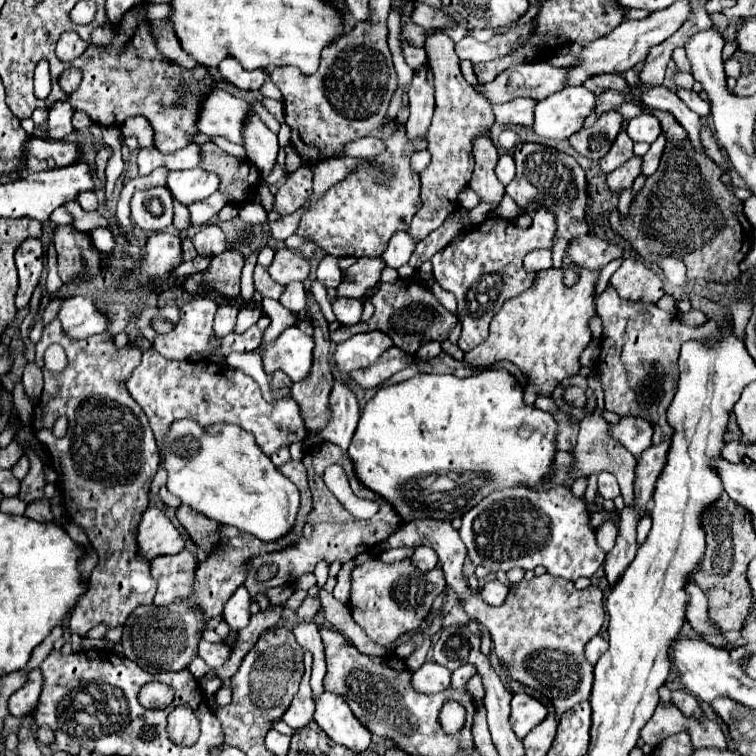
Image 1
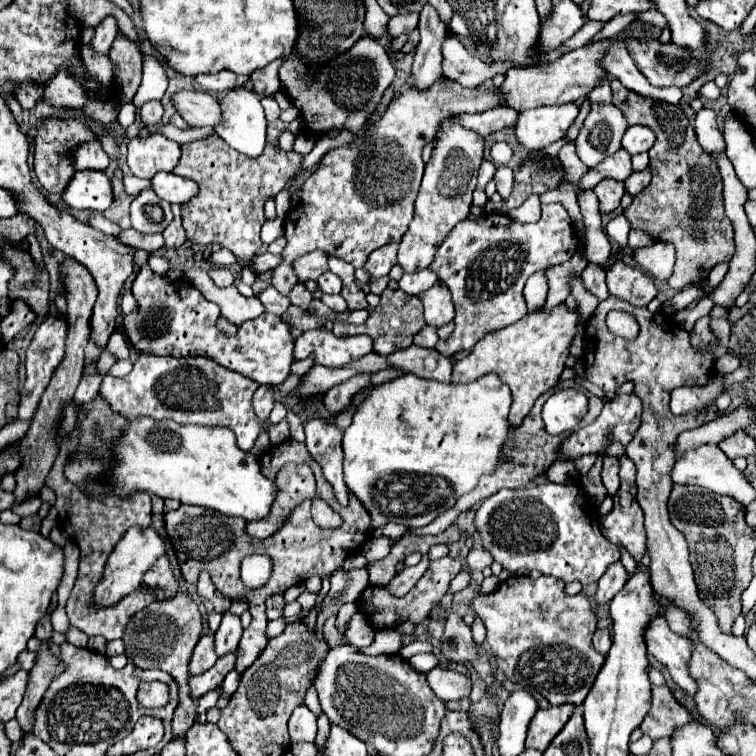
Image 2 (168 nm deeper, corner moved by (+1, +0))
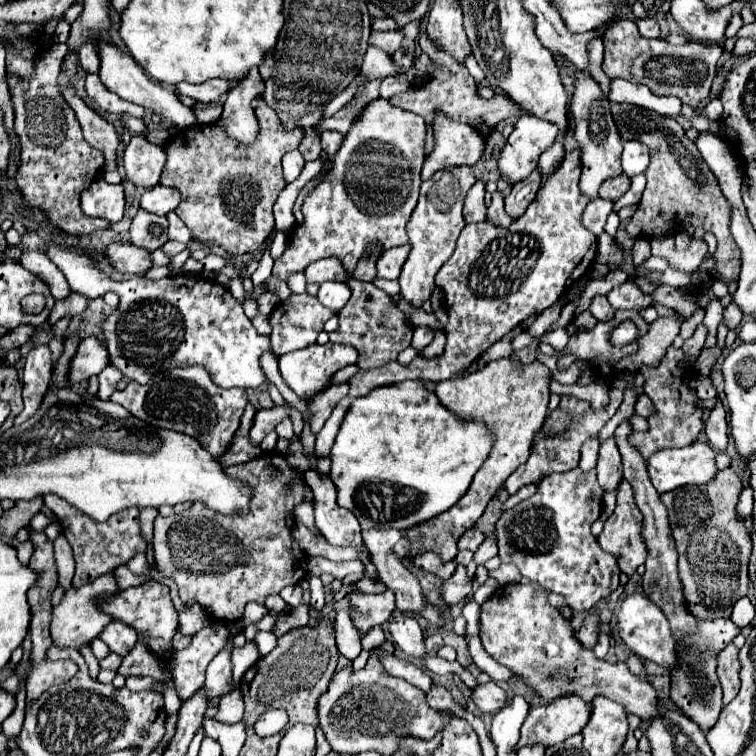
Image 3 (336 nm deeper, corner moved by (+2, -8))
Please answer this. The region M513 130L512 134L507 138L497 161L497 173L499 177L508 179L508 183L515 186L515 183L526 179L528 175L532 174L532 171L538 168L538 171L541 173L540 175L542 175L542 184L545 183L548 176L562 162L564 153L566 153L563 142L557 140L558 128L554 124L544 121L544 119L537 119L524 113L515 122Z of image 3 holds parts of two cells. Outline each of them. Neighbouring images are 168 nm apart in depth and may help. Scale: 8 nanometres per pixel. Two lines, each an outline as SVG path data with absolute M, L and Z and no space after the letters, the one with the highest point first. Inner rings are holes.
M528 114L519 116L497 161L499 177L515 186L536 170L540 155L557 140L558 128Z
M556 140L551 147L548 147L548 149L540 155L538 165L536 166L541 173L540 175L542 175L542 184L546 182L548 176L550 176L562 162L564 153L566 153L565 151L563 142Z

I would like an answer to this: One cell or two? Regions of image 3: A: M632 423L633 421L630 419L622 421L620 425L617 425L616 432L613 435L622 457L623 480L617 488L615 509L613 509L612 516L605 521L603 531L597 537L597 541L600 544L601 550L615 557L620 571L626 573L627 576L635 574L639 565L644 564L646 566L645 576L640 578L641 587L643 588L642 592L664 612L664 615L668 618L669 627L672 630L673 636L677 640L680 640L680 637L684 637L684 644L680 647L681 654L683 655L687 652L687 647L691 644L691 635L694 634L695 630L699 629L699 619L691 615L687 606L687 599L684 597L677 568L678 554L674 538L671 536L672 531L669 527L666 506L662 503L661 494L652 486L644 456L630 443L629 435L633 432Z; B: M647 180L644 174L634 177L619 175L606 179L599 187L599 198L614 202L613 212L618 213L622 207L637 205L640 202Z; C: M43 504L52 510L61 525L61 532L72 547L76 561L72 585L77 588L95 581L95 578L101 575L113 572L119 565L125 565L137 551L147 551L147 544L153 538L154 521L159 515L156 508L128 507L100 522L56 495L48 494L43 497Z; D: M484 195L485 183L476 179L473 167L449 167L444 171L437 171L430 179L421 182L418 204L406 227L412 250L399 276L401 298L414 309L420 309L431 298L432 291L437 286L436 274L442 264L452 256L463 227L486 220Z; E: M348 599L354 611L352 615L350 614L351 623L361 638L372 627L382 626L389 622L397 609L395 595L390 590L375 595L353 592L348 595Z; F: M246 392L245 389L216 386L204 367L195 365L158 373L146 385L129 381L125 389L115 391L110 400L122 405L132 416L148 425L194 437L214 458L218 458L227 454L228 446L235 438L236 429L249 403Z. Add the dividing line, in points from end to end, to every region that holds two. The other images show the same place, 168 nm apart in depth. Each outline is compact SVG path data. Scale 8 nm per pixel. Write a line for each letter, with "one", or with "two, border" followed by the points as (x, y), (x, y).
A: two, border (623, 480), (631, 487), (633, 501), (642, 515), (640, 534), (646, 549), (642, 563)
B: two, border (630, 178), (629, 186), (622, 196), (614, 202)
C: two, border (139, 508), (137, 514), (139, 534), (146, 544)
D: two, border (476, 179), (463, 198), (462, 218), (467, 223)
E: one
F: one

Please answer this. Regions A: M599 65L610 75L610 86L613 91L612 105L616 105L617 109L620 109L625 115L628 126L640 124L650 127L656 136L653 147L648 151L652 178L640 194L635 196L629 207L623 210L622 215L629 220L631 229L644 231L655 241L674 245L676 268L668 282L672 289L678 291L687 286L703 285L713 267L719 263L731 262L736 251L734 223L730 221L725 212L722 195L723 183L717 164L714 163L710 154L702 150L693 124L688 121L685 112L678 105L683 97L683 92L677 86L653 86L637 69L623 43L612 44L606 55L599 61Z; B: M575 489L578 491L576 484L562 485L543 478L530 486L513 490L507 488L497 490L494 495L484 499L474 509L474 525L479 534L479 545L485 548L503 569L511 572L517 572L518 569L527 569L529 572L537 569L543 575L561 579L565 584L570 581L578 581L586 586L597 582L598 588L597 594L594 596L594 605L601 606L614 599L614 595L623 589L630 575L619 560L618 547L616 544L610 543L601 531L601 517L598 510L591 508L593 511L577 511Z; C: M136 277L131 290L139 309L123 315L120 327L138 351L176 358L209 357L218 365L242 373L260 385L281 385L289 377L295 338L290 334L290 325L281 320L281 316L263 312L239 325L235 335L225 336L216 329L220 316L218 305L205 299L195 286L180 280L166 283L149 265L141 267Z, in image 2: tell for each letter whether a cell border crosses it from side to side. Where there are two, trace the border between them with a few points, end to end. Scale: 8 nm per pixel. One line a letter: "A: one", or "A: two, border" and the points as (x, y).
A: two, border (611, 79), (613, 77), (616, 78), (626, 88), (642, 96), (677, 104)
B: two, border (618, 560), (611, 562), (606, 567), (598, 582)
C: one

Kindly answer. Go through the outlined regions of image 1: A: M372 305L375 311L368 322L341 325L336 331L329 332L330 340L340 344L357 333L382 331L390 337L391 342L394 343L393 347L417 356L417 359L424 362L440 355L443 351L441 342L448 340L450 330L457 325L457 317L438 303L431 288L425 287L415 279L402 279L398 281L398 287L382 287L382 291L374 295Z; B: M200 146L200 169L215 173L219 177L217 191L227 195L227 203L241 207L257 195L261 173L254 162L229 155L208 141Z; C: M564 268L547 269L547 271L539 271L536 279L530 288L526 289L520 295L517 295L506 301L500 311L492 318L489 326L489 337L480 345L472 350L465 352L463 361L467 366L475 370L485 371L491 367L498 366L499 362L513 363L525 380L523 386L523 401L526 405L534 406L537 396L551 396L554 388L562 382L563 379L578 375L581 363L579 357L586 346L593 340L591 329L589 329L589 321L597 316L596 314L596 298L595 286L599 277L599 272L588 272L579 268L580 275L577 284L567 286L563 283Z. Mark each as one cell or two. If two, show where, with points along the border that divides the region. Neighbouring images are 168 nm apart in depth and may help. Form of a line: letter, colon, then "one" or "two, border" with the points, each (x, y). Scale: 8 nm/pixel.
A: two, border (440, 342), (436, 339), (427, 340), (417, 349), (414, 353), (415, 355)
B: one
C: one

